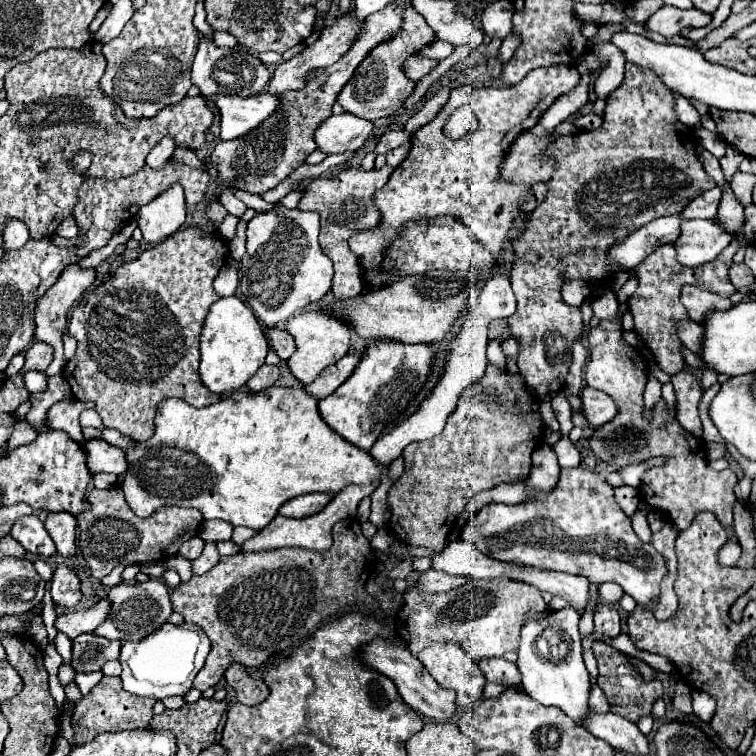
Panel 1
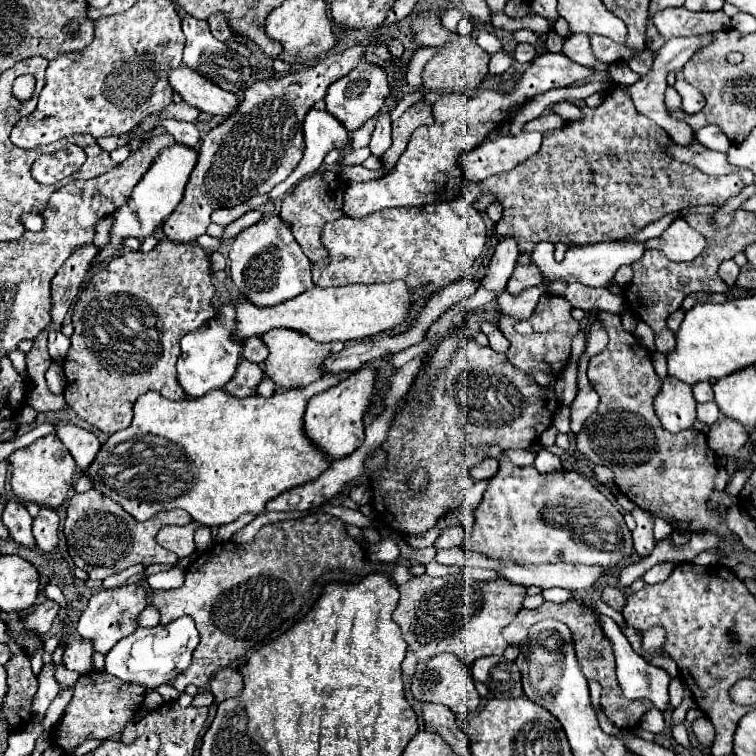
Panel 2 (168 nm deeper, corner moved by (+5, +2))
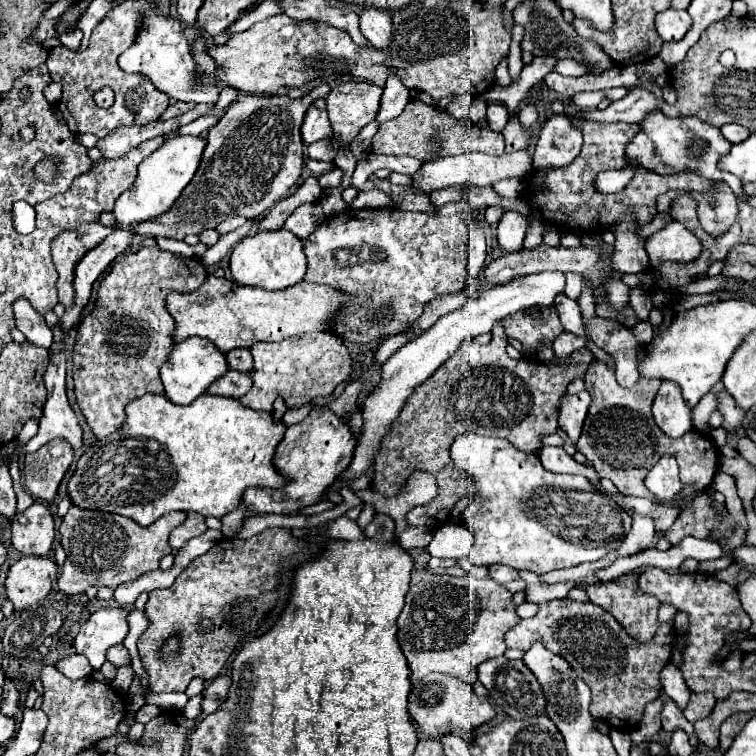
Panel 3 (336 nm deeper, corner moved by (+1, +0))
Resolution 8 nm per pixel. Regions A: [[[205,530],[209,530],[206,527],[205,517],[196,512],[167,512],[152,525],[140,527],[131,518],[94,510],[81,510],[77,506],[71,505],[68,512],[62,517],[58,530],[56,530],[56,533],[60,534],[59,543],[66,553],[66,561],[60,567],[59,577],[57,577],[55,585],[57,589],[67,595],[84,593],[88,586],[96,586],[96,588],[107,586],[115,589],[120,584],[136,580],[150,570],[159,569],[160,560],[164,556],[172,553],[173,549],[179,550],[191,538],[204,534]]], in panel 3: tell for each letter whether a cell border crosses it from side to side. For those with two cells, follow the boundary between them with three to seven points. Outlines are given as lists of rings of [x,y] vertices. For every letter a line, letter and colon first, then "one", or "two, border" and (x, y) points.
A: two, border (187, 513), (186, 517), (169, 534), (168, 543), (172, 549)

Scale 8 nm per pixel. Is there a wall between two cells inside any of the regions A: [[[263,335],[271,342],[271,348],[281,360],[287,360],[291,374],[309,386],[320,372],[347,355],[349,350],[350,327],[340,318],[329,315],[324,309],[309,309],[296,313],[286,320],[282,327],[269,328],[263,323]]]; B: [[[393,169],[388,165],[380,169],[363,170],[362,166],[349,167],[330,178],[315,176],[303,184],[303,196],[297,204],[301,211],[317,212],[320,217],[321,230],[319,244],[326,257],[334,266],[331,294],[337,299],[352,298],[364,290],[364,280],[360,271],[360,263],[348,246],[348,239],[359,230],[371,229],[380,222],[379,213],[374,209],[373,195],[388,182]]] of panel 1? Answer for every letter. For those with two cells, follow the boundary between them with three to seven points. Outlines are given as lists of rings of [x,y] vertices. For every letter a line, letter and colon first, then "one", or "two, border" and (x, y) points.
A: two, border (282, 326), (293, 340), (293, 350), (287, 360)
B: one

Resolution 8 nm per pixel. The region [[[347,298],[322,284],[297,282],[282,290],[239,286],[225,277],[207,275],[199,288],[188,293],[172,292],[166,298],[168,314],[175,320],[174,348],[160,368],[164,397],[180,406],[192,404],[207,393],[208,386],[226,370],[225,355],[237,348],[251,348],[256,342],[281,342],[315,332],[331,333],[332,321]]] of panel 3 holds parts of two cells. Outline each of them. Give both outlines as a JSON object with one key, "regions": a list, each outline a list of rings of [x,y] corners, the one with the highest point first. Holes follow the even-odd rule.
{"regions":[[[[207,275],[199,288],[188,293],[172,292],[166,298],[168,314],[175,320],[175,343],[191,337],[212,342],[225,355],[237,348],[251,348],[256,342],[281,342],[315,332],[331,333],[332,321],[347,298],[342,292],[322,284],[297,282],[282,290],[239,286],[225,277]]],[[[191,337],[182,342],[174,343],[174,348],[167,362],[160,368],[160,379],[164,385],[164,397],[180,406],[192,404],[200,395],[207,393],[208,386],[229,370],[226,358],[212,342],[200,337]]]]}

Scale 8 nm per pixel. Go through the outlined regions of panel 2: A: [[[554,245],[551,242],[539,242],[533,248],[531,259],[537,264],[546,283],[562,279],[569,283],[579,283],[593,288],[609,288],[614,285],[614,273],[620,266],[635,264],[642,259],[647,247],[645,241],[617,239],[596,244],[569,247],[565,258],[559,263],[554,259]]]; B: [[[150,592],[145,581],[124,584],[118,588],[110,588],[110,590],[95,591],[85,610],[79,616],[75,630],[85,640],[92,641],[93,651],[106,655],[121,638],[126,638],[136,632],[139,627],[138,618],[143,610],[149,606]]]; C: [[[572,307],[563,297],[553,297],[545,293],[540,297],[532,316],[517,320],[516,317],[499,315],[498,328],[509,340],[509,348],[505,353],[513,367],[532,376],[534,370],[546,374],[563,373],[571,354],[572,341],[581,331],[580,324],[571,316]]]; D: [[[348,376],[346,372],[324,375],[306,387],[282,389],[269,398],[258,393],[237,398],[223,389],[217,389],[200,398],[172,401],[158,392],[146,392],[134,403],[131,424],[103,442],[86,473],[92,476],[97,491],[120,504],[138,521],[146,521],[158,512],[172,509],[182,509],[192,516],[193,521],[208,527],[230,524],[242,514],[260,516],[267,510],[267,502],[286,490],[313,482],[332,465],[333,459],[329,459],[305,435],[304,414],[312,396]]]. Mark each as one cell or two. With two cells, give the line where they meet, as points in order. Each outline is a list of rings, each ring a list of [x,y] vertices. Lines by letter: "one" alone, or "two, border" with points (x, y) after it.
A: one
B: one
C: one
D: one

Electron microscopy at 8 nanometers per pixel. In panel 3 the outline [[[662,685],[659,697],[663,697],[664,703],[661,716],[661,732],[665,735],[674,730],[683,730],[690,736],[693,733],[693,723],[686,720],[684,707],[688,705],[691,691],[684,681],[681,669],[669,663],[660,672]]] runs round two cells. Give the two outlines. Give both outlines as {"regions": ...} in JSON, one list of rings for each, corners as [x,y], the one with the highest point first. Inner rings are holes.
{"regions":[[[[669,663],[660,672],[659,678],[662,685],[661,692],[666,693],[666,697],[671,698],[684,711],[684,707],[688,705],[691,691],[684,681],[681,669]]],[[[660,691],[659,697],[664,699],[662,713],[660,713],[661,732],[667,735],[674,730],[683,730],[690,736],[694,731],[693,723],[686,720],[682,709],[671,698],[666,697],[666,693]]]]}

